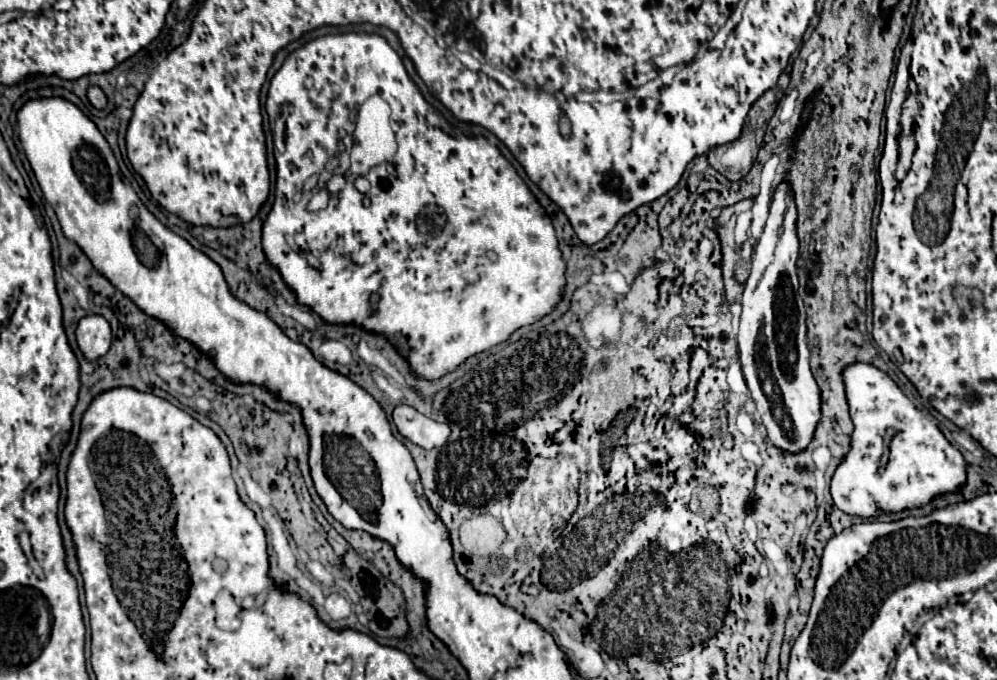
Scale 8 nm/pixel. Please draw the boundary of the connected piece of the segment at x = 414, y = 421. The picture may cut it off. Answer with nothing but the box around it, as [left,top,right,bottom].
[393,405,451,449]

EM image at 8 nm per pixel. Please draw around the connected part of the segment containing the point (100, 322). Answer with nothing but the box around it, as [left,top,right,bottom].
[77,315,111,361]

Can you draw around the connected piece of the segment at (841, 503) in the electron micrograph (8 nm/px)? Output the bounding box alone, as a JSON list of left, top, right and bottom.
[831,361,965,517]

